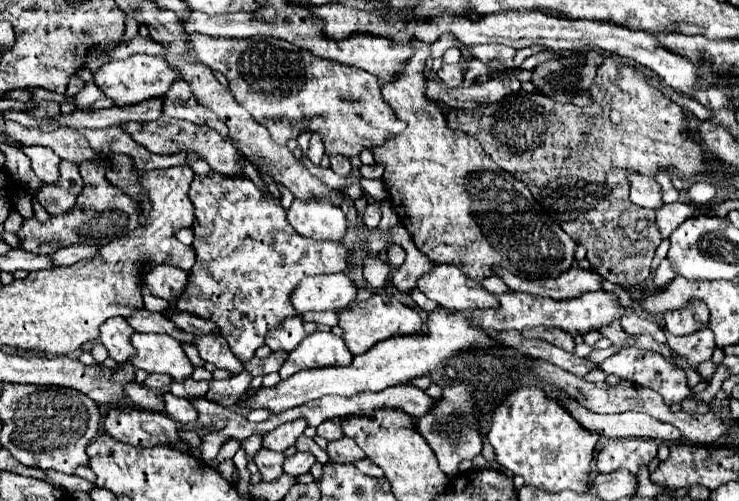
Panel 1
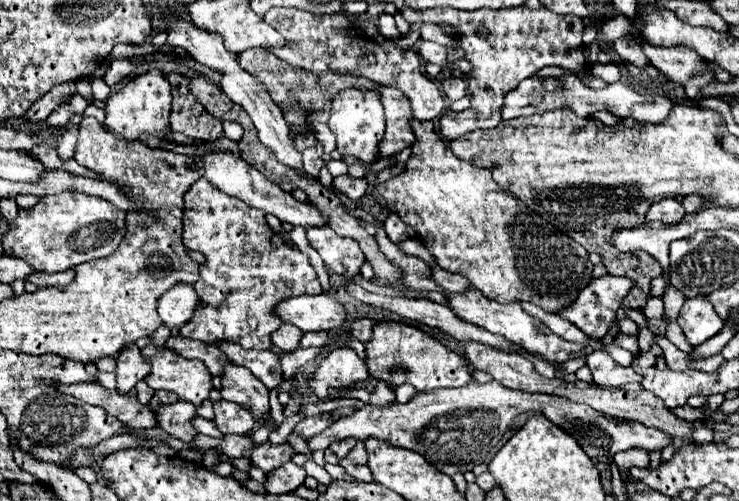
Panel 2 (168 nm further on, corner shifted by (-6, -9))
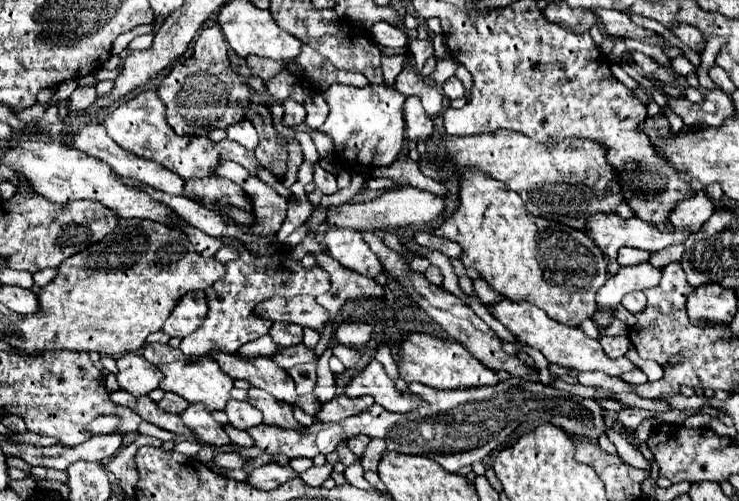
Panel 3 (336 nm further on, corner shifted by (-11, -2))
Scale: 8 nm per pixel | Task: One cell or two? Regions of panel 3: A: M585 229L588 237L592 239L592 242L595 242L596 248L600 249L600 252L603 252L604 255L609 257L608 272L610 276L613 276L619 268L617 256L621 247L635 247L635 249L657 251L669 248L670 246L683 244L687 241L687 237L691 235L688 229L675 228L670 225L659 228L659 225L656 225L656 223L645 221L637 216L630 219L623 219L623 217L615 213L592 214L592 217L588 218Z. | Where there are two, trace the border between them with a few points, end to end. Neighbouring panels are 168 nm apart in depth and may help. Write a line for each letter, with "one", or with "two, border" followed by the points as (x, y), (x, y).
A: one

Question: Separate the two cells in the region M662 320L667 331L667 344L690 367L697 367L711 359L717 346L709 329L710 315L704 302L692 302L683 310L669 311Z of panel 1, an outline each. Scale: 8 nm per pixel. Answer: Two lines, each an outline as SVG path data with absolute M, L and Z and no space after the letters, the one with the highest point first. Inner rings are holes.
M692 302L683 310L669 311L661 317L667 334L675 336L687 336L709 328L710 315L704 302Z
M709 328L687 336L667 334L667 344L694 370L697 370L697 367L705 361L710 360L717 348L715 335Z

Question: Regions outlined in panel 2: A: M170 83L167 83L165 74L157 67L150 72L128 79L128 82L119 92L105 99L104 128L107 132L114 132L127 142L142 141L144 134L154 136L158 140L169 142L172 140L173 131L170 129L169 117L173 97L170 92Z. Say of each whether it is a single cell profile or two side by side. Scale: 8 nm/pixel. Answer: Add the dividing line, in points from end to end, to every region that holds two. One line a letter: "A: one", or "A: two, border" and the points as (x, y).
A: one

